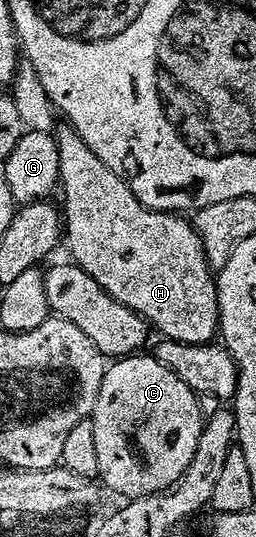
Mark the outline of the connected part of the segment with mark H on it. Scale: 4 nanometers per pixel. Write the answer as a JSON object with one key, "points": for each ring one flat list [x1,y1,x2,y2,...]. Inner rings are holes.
{"points":[[62,123,59,129,53,130,54,141,58,144,58,179,60,182,60,190,62,189,62,197,66,200,66,245,70,248,73,264,82,266,85,273,92,275,97,282,100,282,112,296,123,302,130,309,146,318,151,326,154,325,163,333,163,338,169,339,174,343,184,345,204,345,215,340,216,334,219,332,218,327,218,286,215,278,212,276,211,262,207,261,204,256,204,248,202,238,195,231,193,224,189,220,185,221,182,217,177,217,174,213,157,213,154,209,149,209,146,205,141,205,139,194,133,193,130,186,113,173,104,162,99,159,88,147,88,143,84,143,84,139,80,139,80,135,69,124]]}

